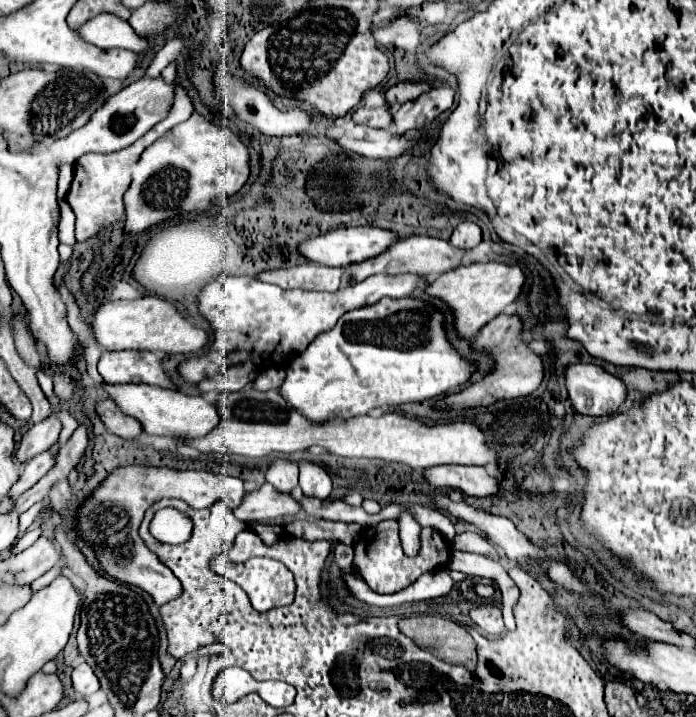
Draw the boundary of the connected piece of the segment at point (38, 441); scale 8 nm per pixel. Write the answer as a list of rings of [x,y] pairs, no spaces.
[[[55,410],[51,414],[51,418],[39,422],[39,424],[33,424],[21,438],[17,450],[15,450],[15,460],[19,464],[25,464],[27,460],[31,460],[33,456],[49,450],[51,444],[57,442],[59,438],[59,432],[61,432],[61,422],[57,420],[55,416]]]

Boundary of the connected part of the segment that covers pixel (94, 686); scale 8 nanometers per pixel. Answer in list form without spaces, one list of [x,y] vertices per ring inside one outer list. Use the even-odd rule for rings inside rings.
[[[87,662],[77,664],[73,668],[71,678],[73,678],[73,688],[79,696],[91,696],[93,692],[99,690],[99,680],[97,680],[97,676],[93,674],[93,670]]]

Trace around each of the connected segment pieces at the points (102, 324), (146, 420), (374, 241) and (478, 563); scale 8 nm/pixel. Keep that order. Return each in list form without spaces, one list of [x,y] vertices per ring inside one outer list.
[[[157,296],[137,300],[107,300],[89,322],[95,340],[107,350],[149,350],[161,354],[195,354],[207,344],[207,332],[189,324],[169,302]]]
[[[101,382],[101,388],[115,400],[117,408],[127,416],[133,416],[143,426],[143,432],[157,436],[173,436],[173,438],[199,438],[211,432],[219,424],[219,412],[213,402],[207,402],[203,396],[185,396],[177,390],[167,390],[149,384],[121,384],[109,386]]]
[[[337,228],[337,230],[329,230],[325,234],[321,234],[321,236],[313,236],[313,238],[299,242],[297,250],[309,262],[343,268],[343,266],[349,266],[349,264],[355,264],[355,262],[361,262],[361,260],[367,260],[367,258],[381,254],[397,240],[399,240],[399,236],[395,232],[387,232],[381,228]]]
[[[453,550],[451,560],[449,560],[449,568],[465,572],[467,576],[479,576],[479,578],[493,580],[502,594],[504,624],[509,630],[516,628],[513,607],[519,598],[517,594],[519,589],[509,574],[503,570],[503,564],[499,560],[493,560],[493,558],[481,556],[481,554],[469,554],[469,552]]]

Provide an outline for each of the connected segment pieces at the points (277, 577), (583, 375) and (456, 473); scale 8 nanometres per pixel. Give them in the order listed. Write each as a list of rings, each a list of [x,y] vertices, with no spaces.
[[[219,554],[211,560],[211,570],[229,578],[231,582],[239,584],[251,598],[251,604],[257,610],[269,610],[275,606],[285,606],[293,602],[295,596],[295,580],[293,574],[279,562],[269,558],[251,558],[247,562],[231,562],[229,554]]]
[[[571,364],[563,374],[573,410],[595,418],[619,412],[627,388],[617,376],[597,364]]]
[[[433,466],[423,470],[423,478],[435,488],[455,488],[467,496],[489,496],[499,490],[497,480],[481,466]]]

